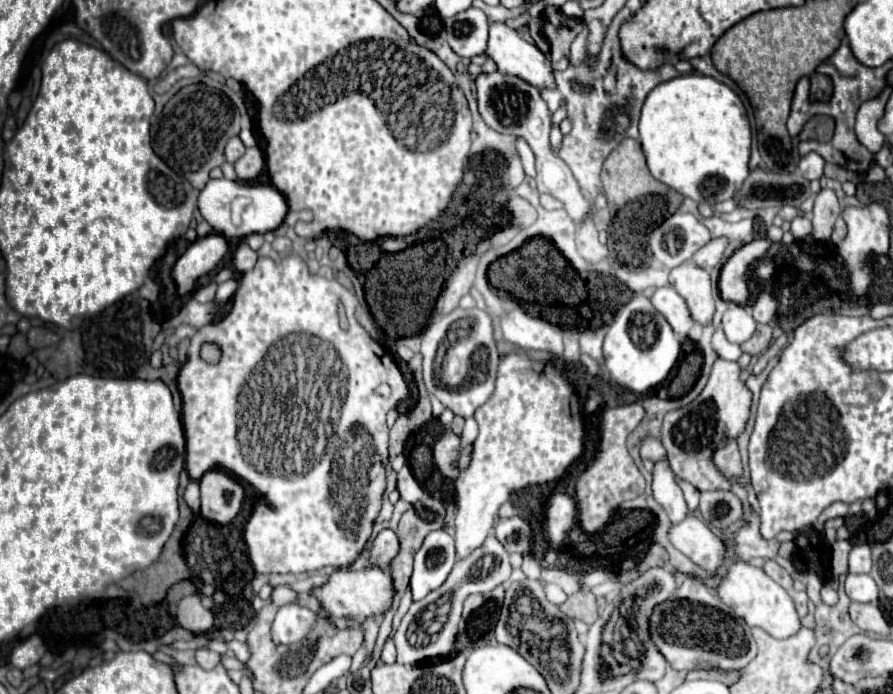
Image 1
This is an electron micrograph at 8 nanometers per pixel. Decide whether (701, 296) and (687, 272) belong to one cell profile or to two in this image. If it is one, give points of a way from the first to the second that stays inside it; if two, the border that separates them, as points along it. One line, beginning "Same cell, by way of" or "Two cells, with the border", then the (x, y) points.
Same cell, by way of (693, 283)

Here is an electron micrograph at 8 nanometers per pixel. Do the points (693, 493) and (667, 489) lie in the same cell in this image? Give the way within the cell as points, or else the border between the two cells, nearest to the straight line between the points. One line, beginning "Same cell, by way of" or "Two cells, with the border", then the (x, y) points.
Two cells, with the border (674, 475), (675, 482), (681, 487), (685, 500), (687, 501), (687, 506), (693, 514)

